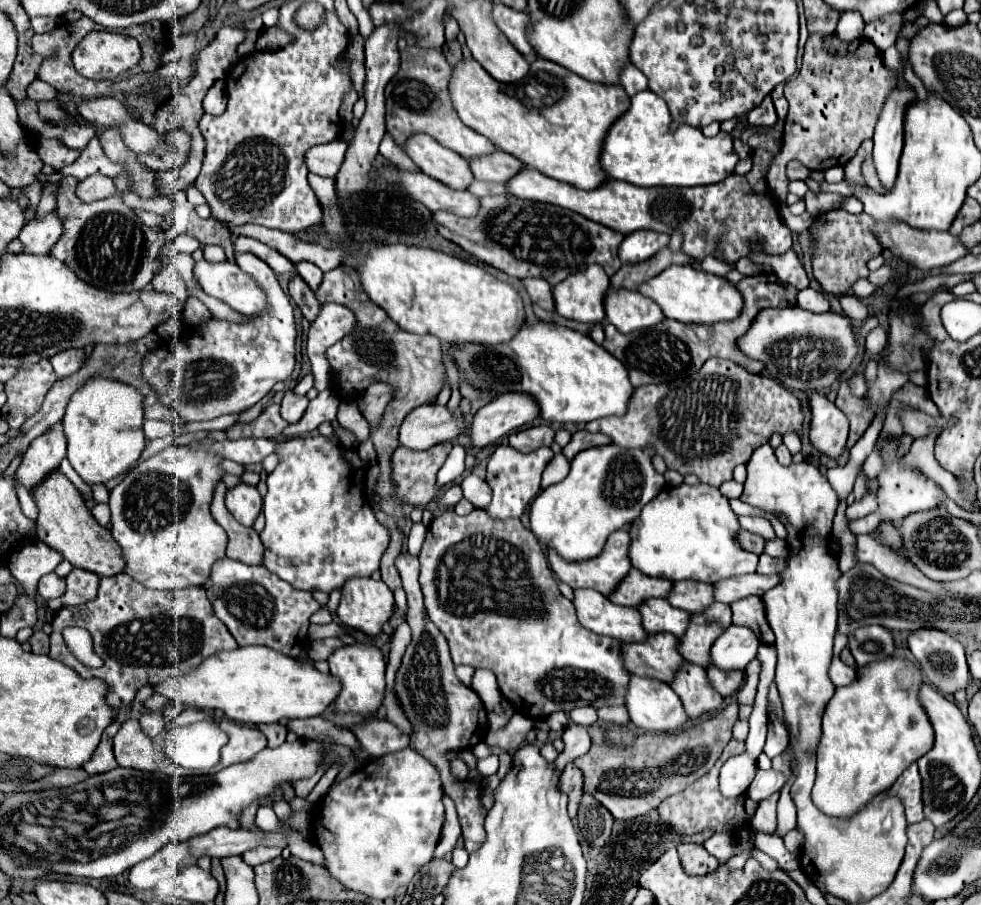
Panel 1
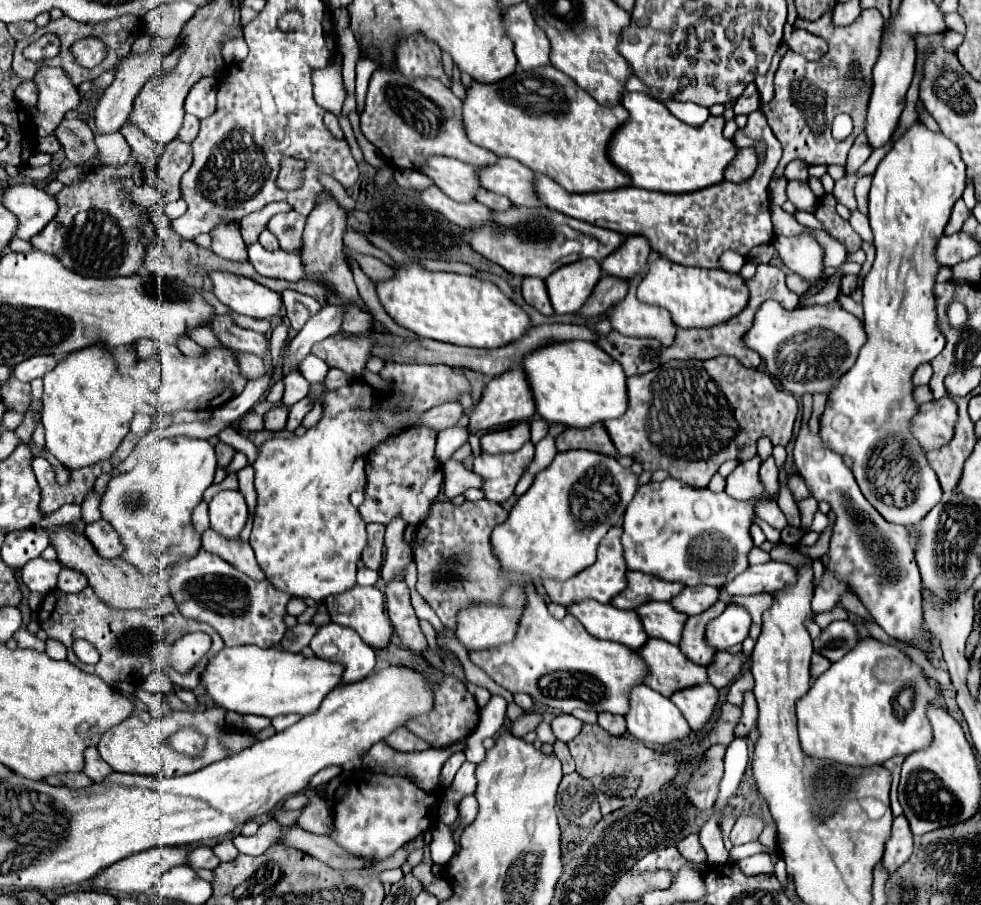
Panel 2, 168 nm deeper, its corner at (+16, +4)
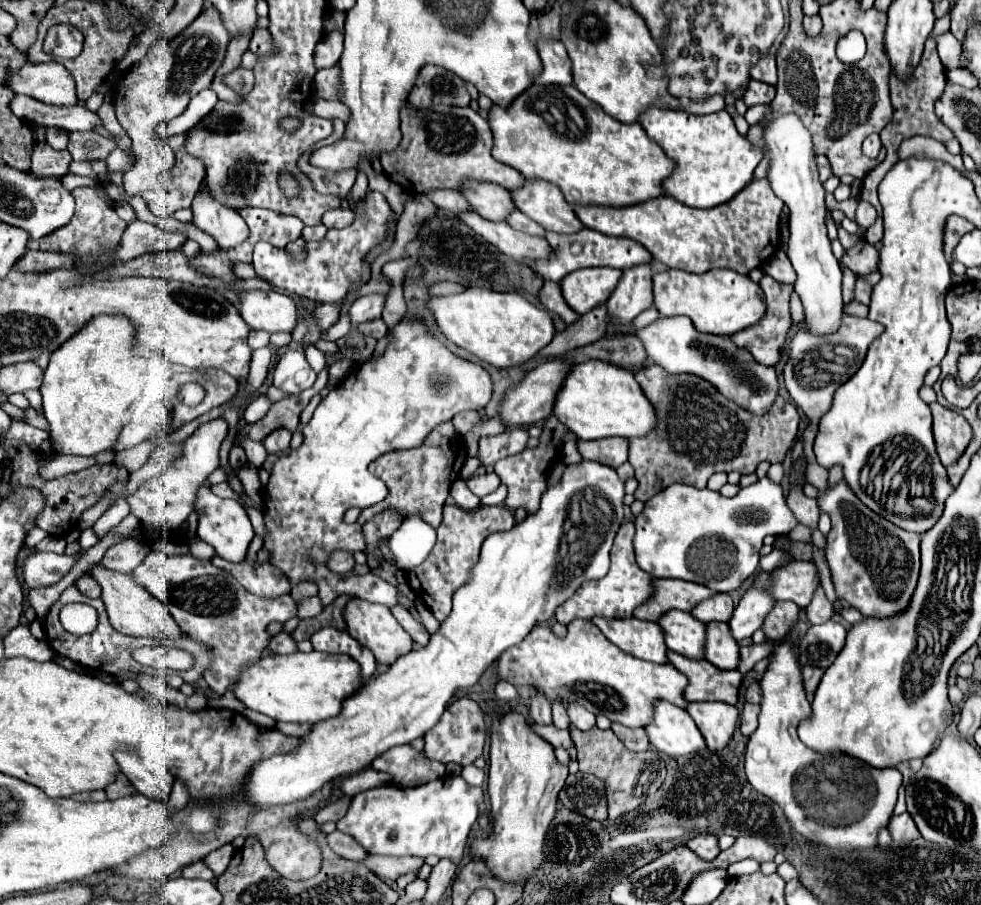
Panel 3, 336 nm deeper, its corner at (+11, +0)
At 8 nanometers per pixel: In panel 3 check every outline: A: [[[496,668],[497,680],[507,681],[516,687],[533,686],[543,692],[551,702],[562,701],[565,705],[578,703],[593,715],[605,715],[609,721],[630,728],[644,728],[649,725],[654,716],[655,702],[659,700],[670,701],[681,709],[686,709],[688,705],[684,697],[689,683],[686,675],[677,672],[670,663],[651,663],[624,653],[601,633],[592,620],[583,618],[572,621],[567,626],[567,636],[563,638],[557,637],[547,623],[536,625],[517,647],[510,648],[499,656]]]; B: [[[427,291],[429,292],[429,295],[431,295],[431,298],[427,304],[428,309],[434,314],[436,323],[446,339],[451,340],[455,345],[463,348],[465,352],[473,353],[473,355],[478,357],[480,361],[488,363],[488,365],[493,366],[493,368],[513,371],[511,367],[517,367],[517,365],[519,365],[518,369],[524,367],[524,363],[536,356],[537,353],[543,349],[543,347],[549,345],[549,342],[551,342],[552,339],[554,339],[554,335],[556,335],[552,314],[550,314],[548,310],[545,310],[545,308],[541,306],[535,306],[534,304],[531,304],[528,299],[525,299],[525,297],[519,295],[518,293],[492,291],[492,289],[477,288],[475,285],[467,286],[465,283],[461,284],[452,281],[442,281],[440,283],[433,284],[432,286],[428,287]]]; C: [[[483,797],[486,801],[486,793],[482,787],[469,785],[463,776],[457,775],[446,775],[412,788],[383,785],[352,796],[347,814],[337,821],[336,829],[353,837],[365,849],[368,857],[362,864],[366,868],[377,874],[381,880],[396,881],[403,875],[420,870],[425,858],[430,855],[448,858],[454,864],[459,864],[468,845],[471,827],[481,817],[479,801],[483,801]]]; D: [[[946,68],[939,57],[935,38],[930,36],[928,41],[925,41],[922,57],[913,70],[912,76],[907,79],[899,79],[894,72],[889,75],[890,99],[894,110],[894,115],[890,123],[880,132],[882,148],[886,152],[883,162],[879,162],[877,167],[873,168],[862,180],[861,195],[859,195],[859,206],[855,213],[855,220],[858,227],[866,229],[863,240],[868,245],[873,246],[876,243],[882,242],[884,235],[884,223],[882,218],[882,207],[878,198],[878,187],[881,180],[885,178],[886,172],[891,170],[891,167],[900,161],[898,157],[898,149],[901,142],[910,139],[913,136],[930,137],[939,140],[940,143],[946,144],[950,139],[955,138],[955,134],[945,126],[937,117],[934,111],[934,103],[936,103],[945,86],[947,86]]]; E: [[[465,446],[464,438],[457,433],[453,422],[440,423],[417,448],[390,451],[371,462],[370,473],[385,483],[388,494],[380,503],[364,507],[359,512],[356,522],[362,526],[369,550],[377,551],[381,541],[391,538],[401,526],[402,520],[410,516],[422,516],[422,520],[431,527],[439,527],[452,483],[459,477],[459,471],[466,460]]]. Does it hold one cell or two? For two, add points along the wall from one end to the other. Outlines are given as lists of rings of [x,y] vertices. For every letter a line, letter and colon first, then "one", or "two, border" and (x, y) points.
A: one
B: two, border (467, 286), (455, 294), (431, 296)
C: two, border (368, 854), (415, 855), (423, 860)
D: two, border (859, 199), (867, 201), (877, 212), (876, 218), (868, 229)
E: two, border (403, 518), (395, 510), (389, 508), (377, 512), (362, 526)

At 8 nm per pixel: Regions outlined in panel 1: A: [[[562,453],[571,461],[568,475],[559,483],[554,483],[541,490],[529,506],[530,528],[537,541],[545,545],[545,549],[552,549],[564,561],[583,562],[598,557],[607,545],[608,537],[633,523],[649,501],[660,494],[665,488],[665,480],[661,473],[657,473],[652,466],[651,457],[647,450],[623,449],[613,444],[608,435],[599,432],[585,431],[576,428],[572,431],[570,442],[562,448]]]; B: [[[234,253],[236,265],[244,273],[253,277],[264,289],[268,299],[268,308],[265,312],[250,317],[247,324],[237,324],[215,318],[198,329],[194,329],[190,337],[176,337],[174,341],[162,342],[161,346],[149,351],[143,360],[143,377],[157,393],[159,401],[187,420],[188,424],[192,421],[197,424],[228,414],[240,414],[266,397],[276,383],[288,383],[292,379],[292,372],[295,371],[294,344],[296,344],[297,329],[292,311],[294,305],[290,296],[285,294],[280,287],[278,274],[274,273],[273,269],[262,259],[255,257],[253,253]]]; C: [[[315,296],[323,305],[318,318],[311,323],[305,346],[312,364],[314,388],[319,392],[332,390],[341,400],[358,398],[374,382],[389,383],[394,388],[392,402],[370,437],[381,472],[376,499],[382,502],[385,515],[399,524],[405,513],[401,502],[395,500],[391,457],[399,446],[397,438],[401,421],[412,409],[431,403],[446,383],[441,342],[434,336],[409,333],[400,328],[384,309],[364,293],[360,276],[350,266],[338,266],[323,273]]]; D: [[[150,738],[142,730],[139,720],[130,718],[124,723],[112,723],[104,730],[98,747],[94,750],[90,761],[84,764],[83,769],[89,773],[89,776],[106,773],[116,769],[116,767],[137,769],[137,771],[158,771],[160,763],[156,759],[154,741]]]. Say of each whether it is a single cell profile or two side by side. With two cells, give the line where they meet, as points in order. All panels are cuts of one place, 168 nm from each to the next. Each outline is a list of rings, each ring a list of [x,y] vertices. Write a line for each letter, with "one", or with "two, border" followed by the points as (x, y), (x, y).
A: two, border (612, 444), (586, 448), (571, 461)
B: one
C: two, border (323, 304), (331, 301), (343, 304), (356, 317), (353, 328), (325, 351), (331, 389)
D: two, border (121, 723), (112, 739), (113, 755), (119, 766)

